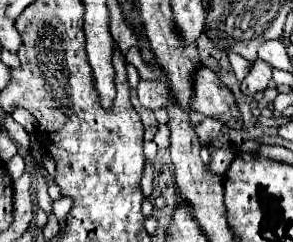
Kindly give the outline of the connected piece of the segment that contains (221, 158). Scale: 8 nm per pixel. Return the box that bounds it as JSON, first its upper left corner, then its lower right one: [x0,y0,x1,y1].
[211,149,235,175]

